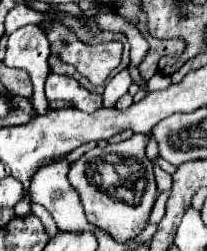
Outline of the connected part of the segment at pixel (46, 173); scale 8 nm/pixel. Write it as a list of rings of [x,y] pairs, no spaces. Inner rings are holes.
[[[92,141],[76,148],[76,150],[68,154],[68,158],[66,158],[64,162],[44,166],[44,168],[36,170],[36,174],[34,174],[34,178],[32,178],[32,184],[30,184],[32,202],[42,204],[42,206],[52,214],[52,218],[54,218],[54,222],[56,222],[56,226],[58,226],[60,232],[94,232],[94,230],[102,230],[86,220],[84,208],[82,208],[82,204],[80,204],[80,196],[76,196],[76,190],[70,186],[70,182],[68,182],[68,178],[66,178],[66,176],[68,176],[68,164],[71,163],[72,159],[82,156],[96,145],[97,143]]]

